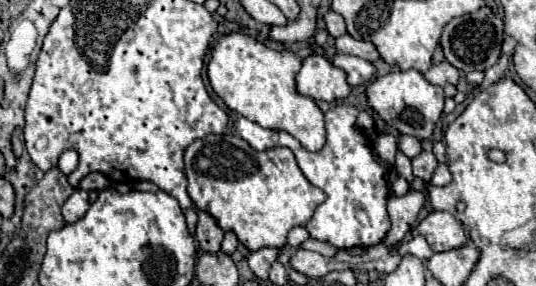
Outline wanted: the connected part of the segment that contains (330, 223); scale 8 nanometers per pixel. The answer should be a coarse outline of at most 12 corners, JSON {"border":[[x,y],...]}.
{"border":[[357,108],[325,112],[327,142],[239,118],[255,150],[289,148],[325,192],[305,230],[339,250],[379,244],[389,184]]}

